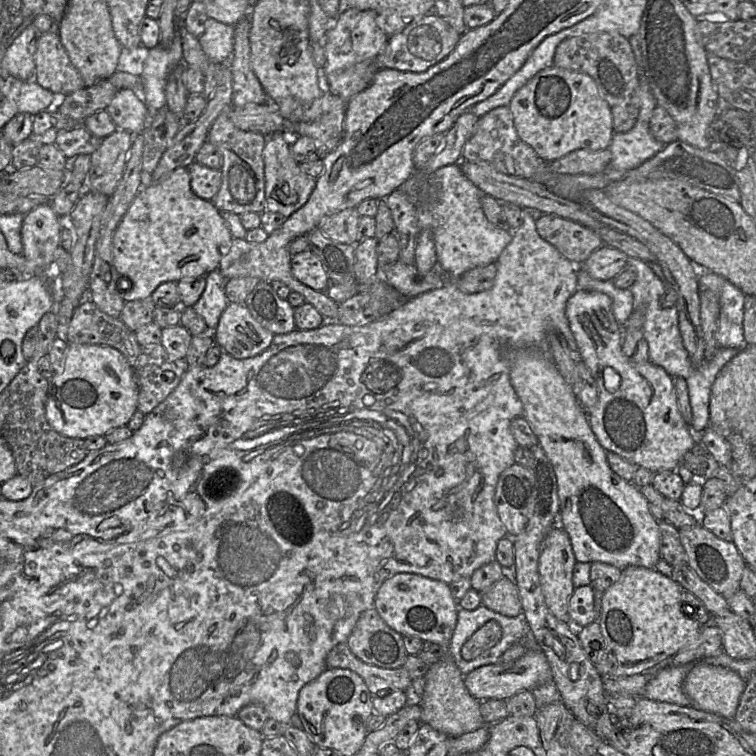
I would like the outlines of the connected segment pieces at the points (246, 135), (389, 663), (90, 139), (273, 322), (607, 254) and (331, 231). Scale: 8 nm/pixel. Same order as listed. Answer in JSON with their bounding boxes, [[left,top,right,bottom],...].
[[207,105,267,215],[347,606,408,669],[50,125,102,161],[245,281,296,335],[581,245,629,280],[319,209,360,245]]

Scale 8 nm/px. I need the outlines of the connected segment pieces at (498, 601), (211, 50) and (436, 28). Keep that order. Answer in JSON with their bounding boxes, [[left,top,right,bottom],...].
[[479,573,523,617],[198,18,234,64],[374,12,461,73]]

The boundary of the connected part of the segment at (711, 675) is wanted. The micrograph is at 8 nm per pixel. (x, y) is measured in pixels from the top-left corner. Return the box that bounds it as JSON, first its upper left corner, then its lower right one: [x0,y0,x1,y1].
[683,663,746,719]

